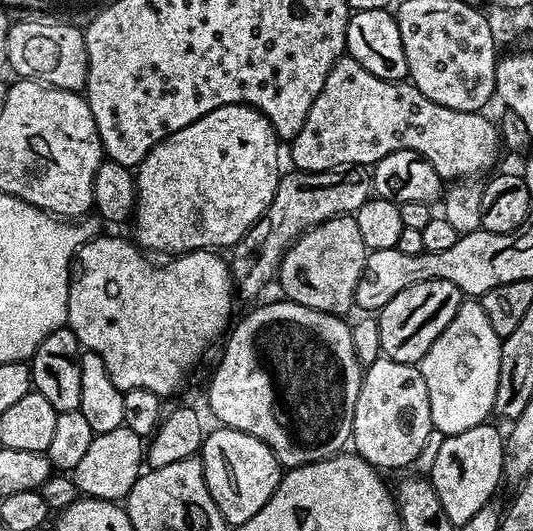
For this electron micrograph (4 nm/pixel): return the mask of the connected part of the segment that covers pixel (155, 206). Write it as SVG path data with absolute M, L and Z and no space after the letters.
M227 104L218 110L210 110L210 114L198 118L190 126L170 134L162 142L158 142L158 146L154 146L150 150L150 154L146 154L146 158L134 172L136 182L136 207L134 209L134 221L136 220L135 243L152 254L157 254L156 252L183 254L186 252L197 252L203 248L209 250L231 249L233 244L236 244L251 230L254 222L258 222L263 218L270 206L270 202L274 198L274 194L278 190L278 182L282 175L280 147L282 147L281 141L278 139L276 131L272 128L271 122L261 114L260 109L252 108L248 104Z

